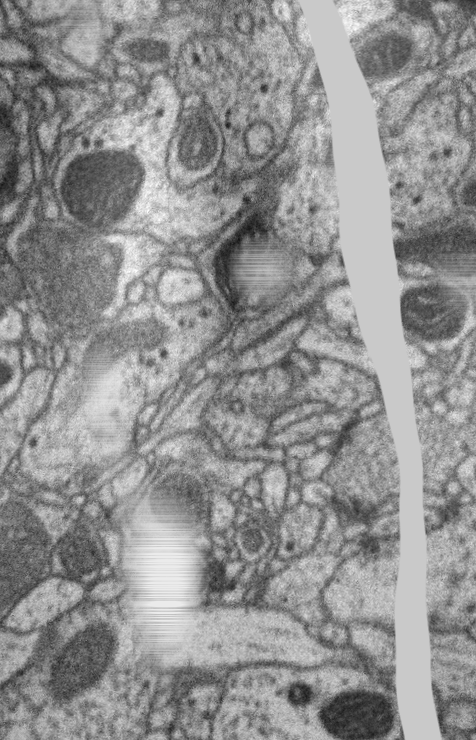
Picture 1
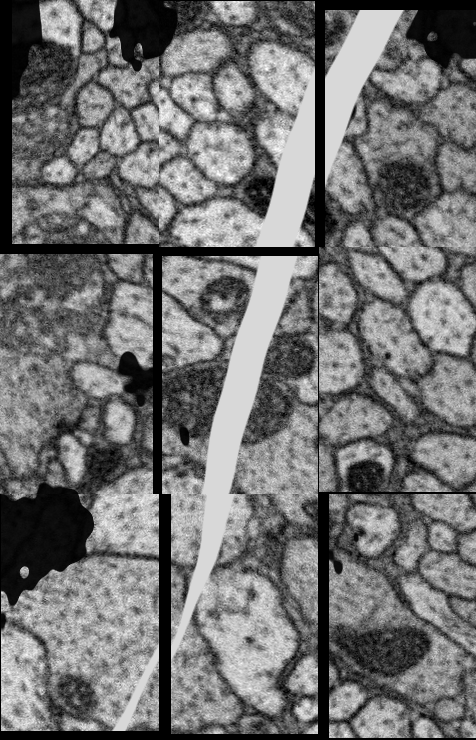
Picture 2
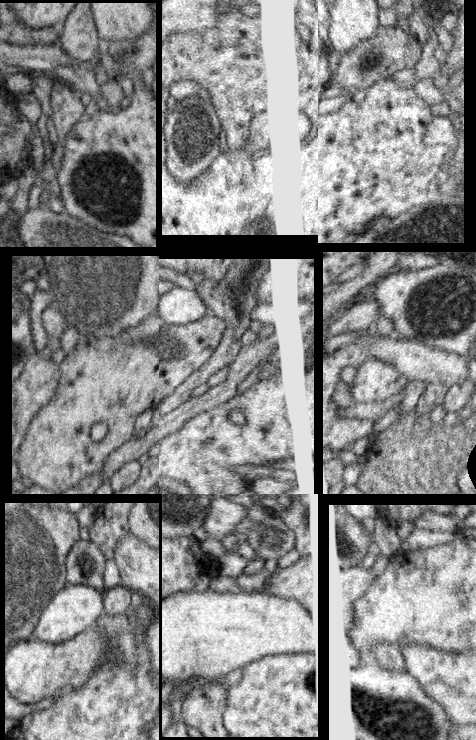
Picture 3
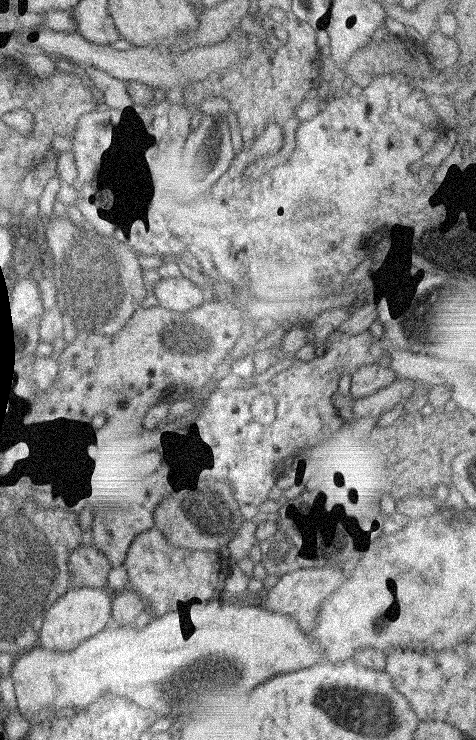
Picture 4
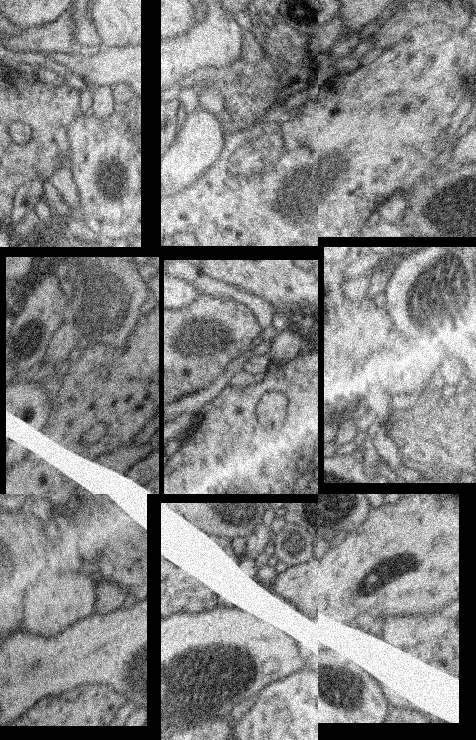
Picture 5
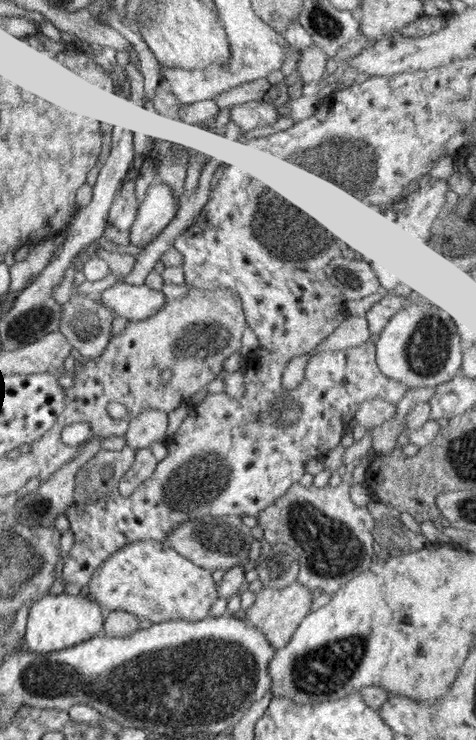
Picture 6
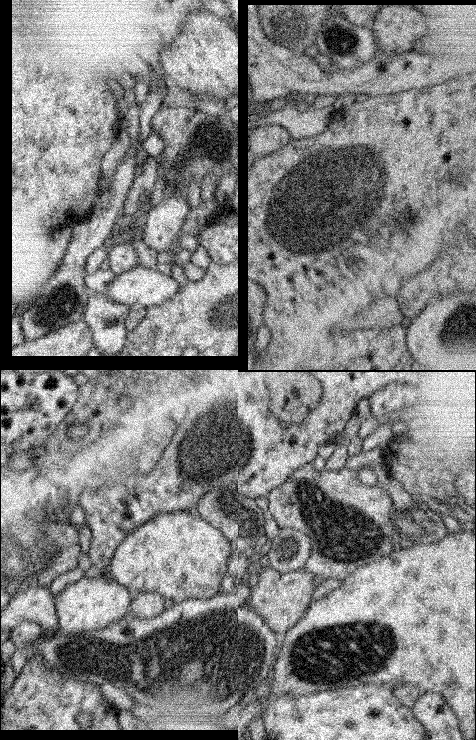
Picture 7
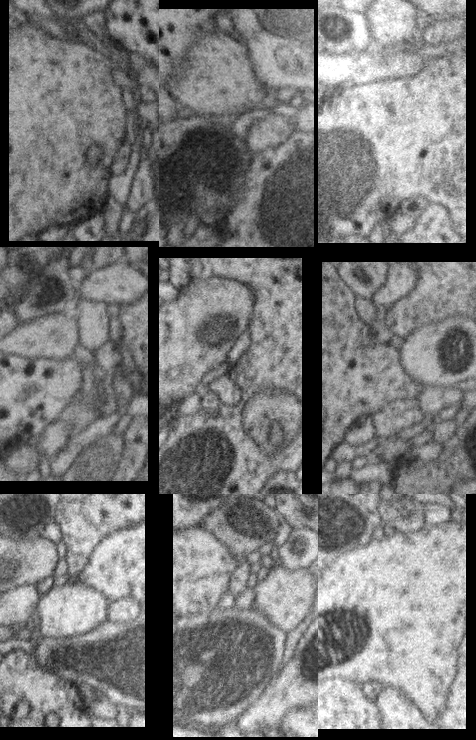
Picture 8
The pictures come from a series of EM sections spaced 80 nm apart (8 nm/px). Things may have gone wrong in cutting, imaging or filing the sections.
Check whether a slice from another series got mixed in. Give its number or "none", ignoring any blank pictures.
2

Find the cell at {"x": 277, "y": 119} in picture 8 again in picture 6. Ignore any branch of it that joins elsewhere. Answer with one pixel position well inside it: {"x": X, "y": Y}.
{"x": 247, "y": 117}

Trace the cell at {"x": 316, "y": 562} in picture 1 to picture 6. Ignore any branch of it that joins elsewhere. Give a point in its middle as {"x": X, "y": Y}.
{"x": 277, "y": 614}

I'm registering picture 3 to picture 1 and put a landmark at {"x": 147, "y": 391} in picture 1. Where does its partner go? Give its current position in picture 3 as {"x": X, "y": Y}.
{"x": 150, "y": 396}

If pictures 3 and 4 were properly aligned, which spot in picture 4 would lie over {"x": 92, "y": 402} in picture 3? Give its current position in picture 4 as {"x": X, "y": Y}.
{"x": 92, "y": 393}

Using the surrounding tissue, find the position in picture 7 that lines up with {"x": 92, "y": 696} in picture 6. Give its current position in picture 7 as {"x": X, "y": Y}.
{"x": 119, "y": 673}

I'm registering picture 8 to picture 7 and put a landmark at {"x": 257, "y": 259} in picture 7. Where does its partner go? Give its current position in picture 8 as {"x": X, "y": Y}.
{"x": 237, "y": 264}

